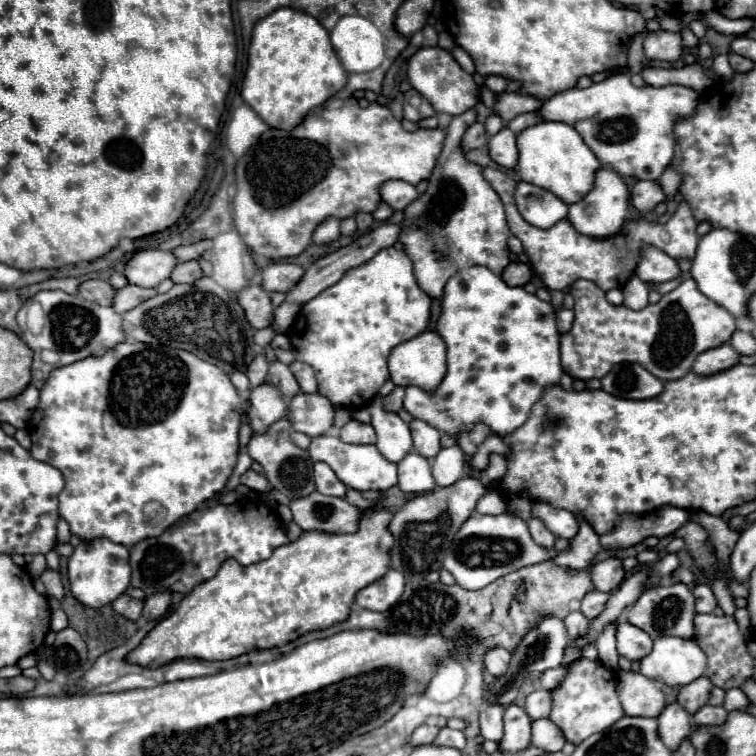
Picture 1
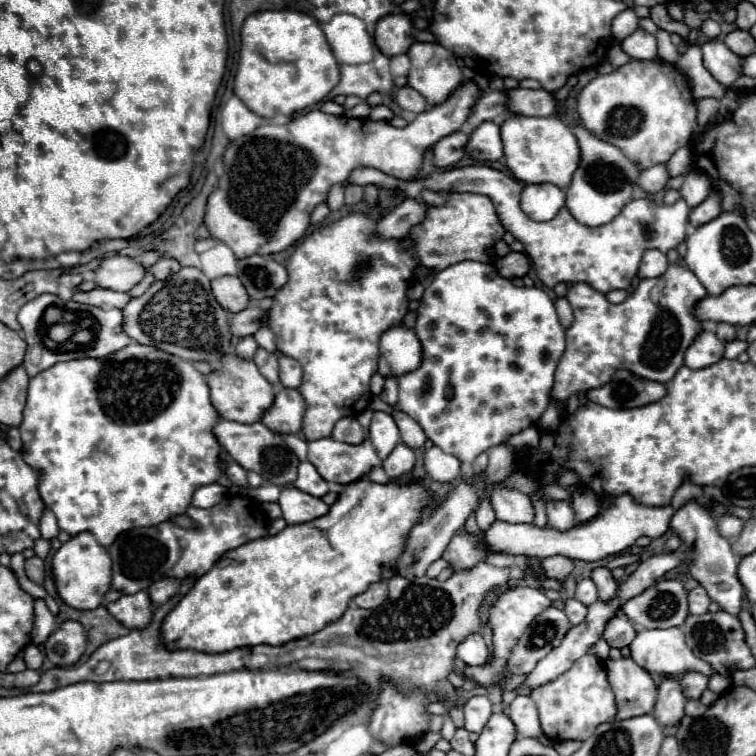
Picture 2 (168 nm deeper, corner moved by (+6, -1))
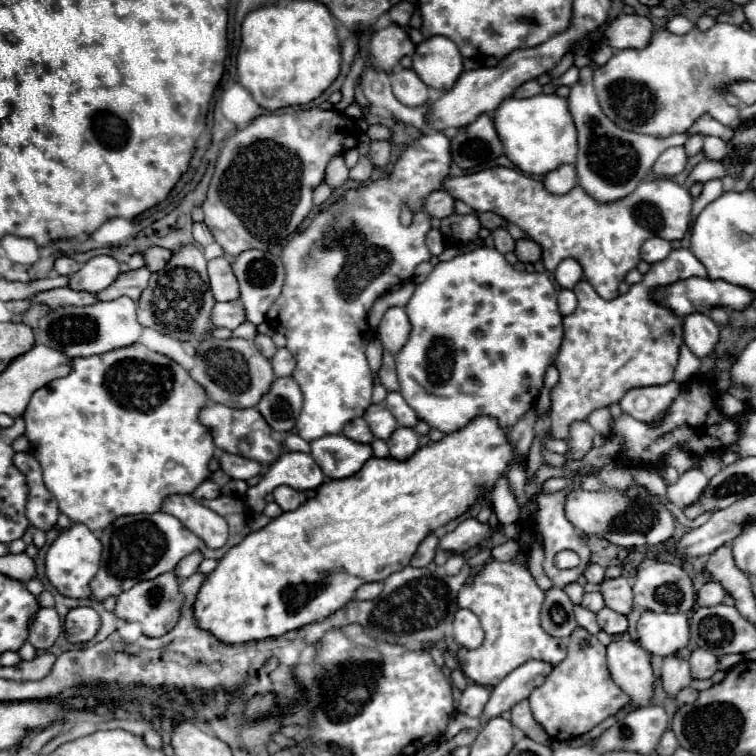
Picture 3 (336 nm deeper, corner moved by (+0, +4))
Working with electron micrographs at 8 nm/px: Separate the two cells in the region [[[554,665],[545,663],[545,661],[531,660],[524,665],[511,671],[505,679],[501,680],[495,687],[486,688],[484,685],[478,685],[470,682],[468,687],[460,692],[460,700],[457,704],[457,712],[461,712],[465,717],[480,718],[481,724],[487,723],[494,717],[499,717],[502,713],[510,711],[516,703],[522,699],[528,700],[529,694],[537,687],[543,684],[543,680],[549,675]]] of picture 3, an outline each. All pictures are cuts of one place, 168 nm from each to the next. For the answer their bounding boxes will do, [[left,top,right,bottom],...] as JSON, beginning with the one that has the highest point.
[[481,660,553,724],[457,682,491,718]]

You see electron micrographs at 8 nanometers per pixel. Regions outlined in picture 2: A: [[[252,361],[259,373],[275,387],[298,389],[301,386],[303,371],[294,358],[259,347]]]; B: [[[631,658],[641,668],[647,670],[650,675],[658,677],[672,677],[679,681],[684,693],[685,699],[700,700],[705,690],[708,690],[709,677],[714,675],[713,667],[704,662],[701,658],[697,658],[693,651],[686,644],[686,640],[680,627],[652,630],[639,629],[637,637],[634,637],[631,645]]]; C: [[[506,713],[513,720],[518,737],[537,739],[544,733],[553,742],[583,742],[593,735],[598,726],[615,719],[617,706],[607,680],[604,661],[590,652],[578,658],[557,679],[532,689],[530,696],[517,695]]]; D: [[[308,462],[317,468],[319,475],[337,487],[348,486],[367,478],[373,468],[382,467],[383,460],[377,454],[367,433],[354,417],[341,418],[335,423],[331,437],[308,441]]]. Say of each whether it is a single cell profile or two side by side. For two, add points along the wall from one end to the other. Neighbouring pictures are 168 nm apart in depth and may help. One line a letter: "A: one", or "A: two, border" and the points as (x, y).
A: two, border (278, 353), (277, 363), (280, 385)
B: two, border (708, 677), (698, 671), (687, 671), (678, 679)
C: two, border (529, 697), (536, 705), (542, 732)
D: two, border (331, 437), (338, 441), (352, 444), (366, 439)

